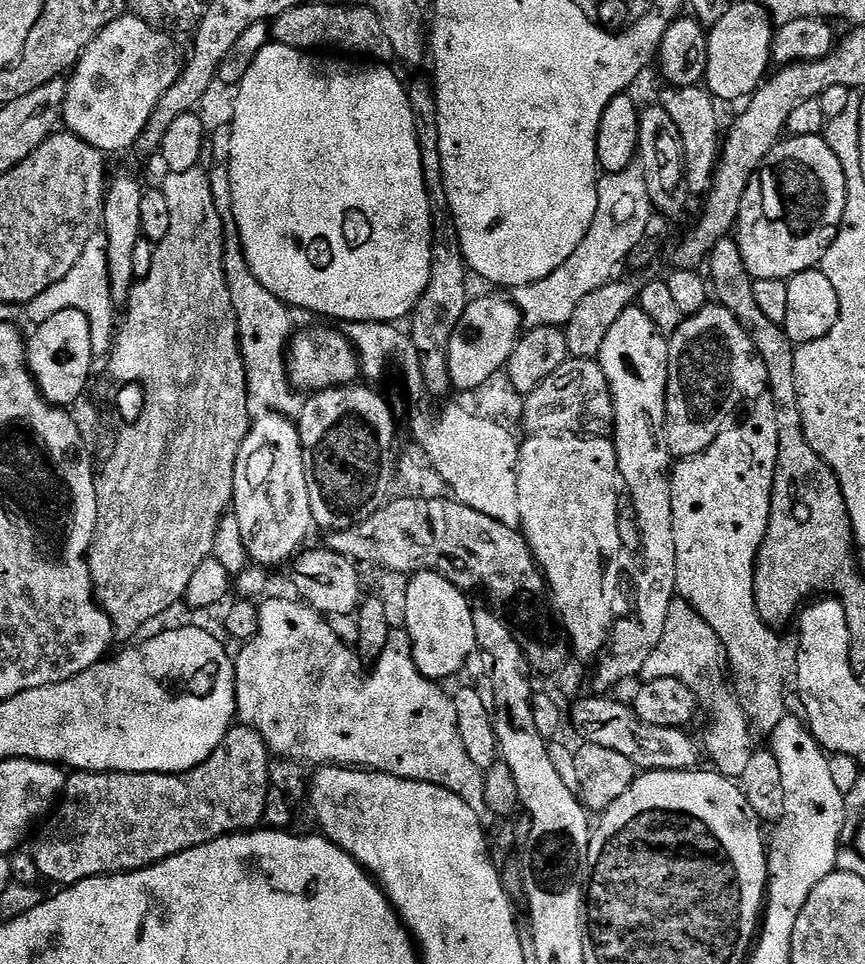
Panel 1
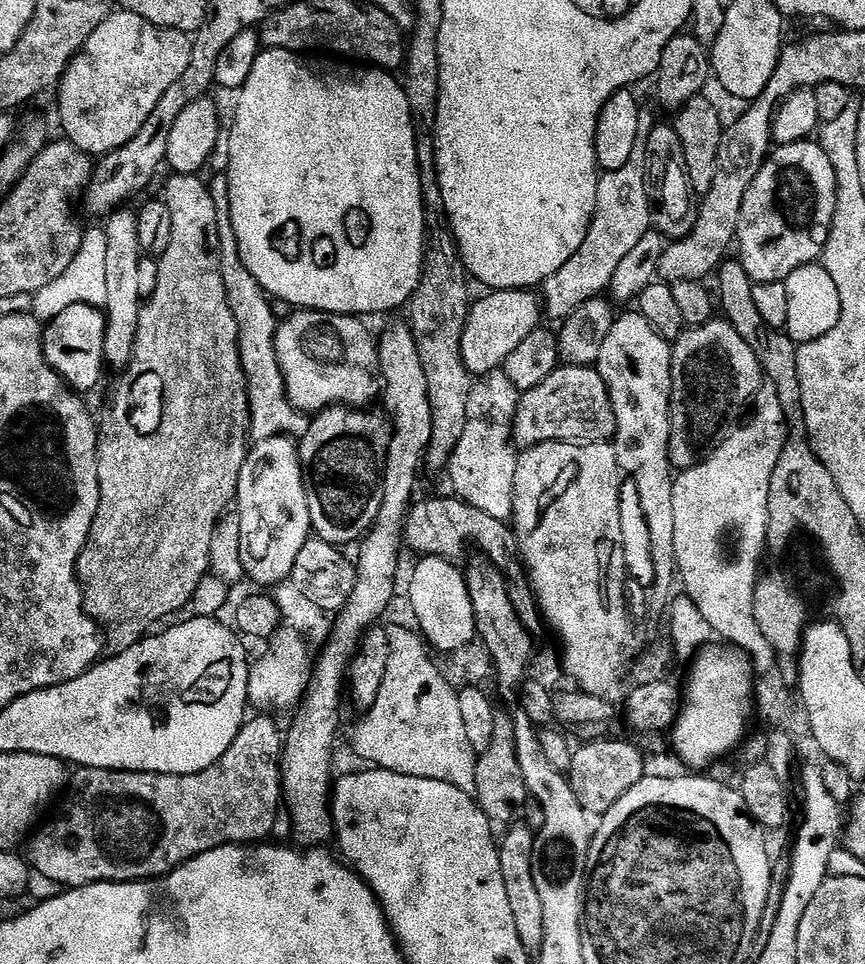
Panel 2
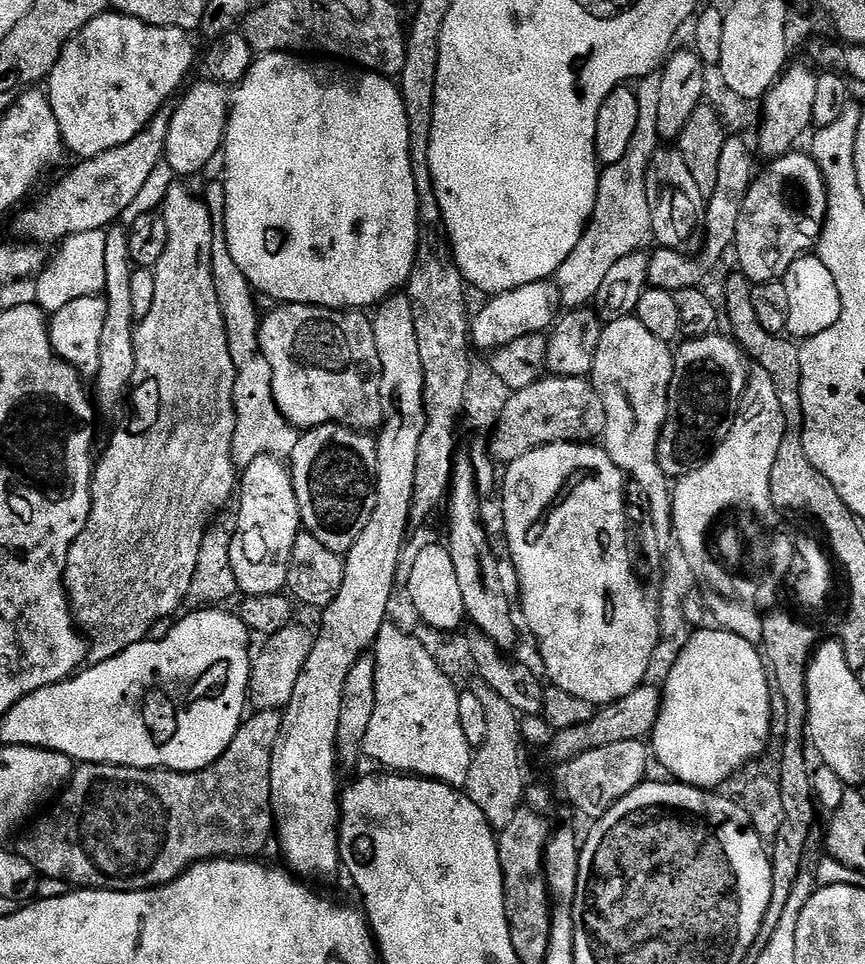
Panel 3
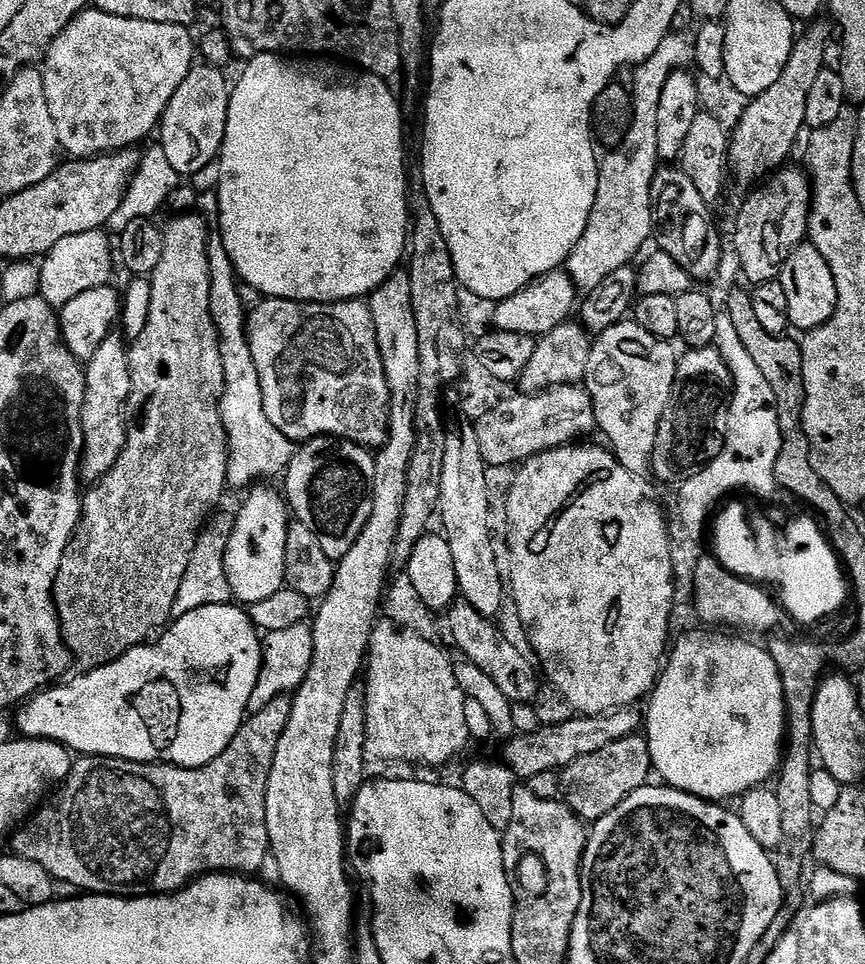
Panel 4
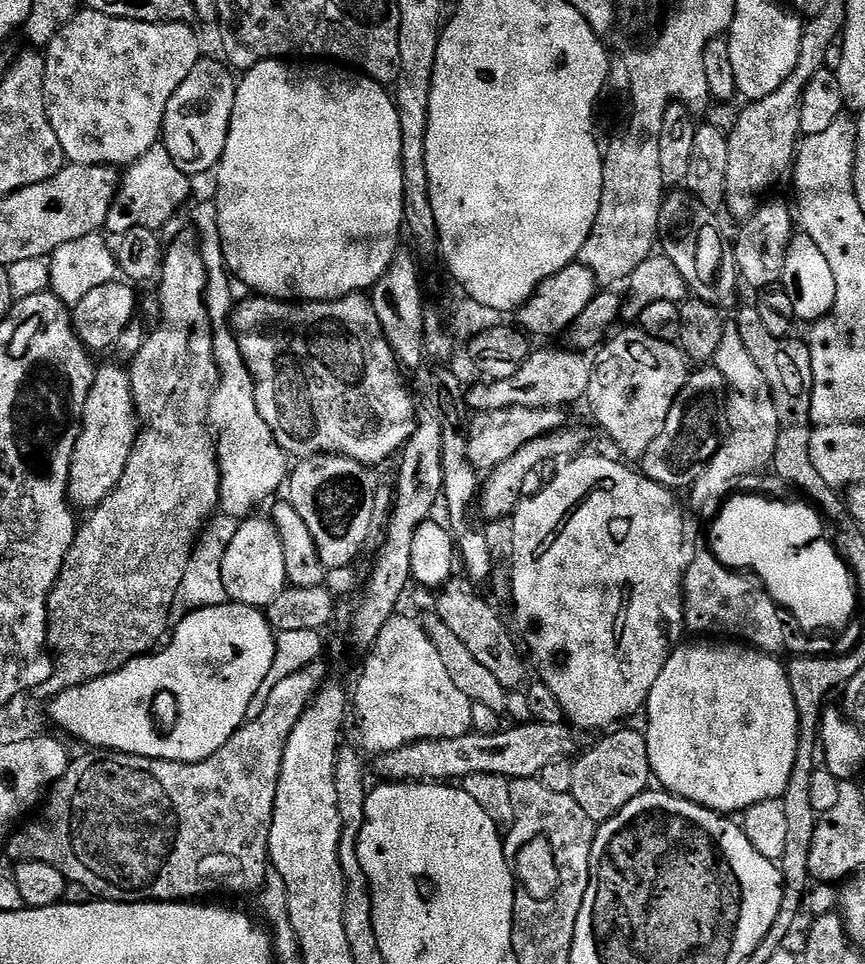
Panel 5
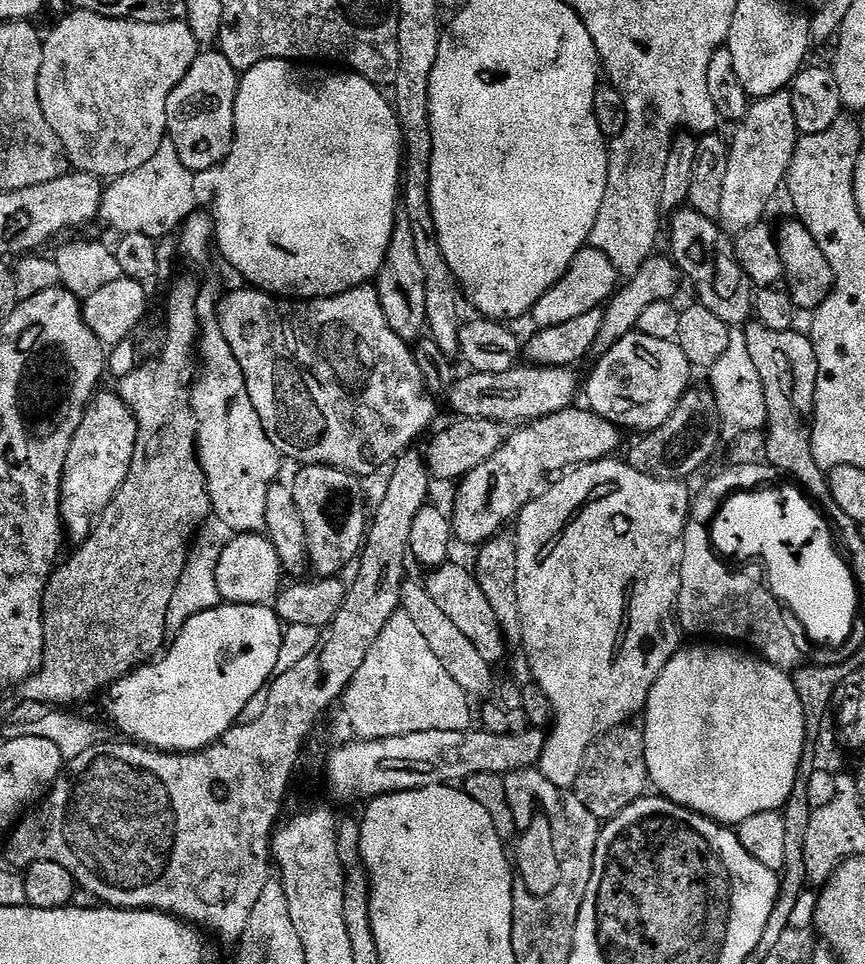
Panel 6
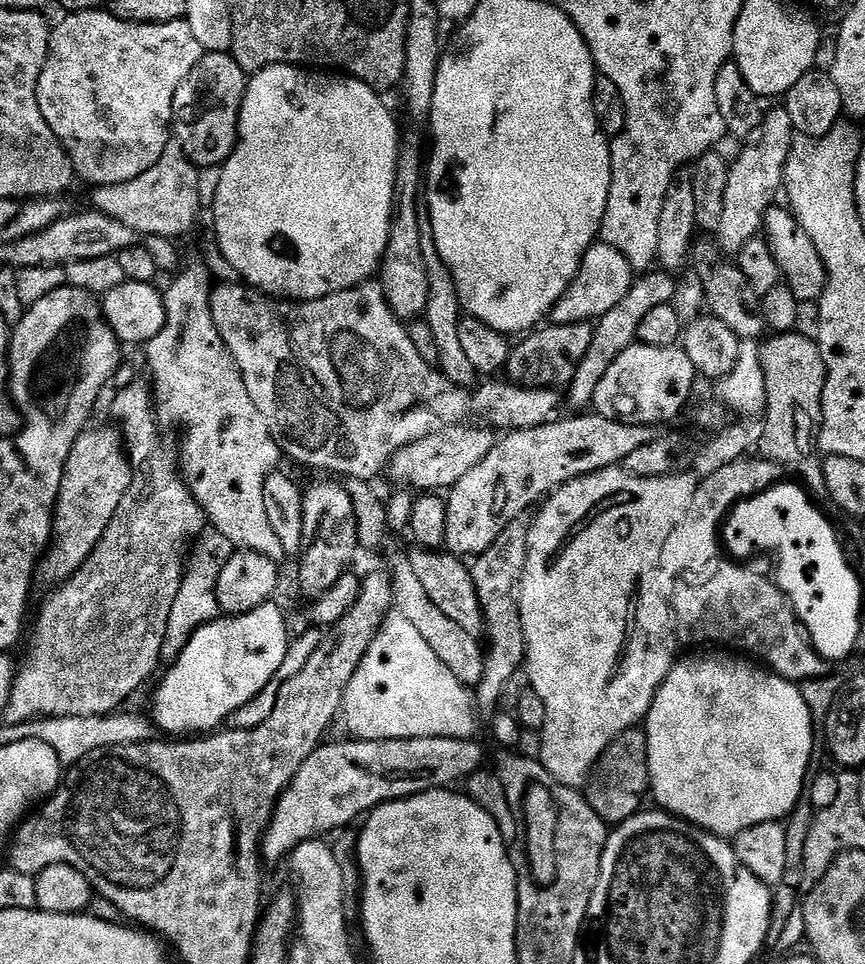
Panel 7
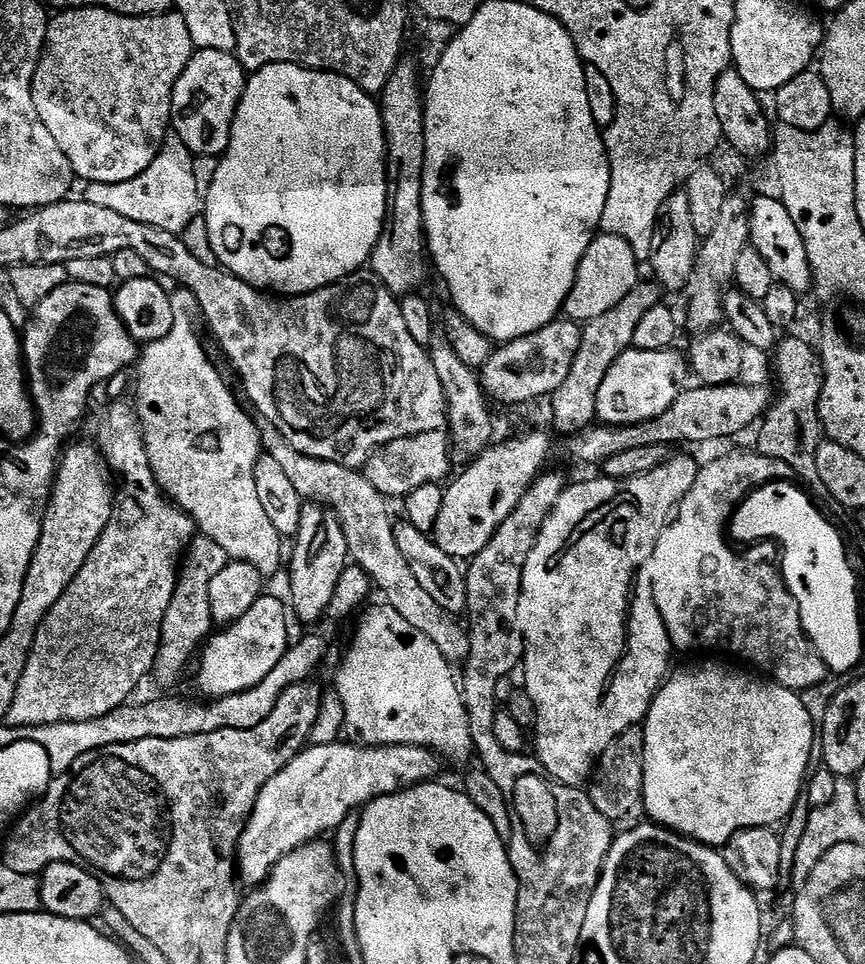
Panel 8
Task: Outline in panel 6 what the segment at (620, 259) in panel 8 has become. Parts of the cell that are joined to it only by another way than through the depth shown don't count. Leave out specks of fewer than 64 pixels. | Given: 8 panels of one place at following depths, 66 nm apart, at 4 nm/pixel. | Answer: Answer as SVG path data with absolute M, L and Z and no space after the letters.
M586 246L570 262L566 274L532 307L530 320L537 329L559 327L564 322L573 321L587 311L594 311L607 305L618 291L618 273L616 268L597 248Z

